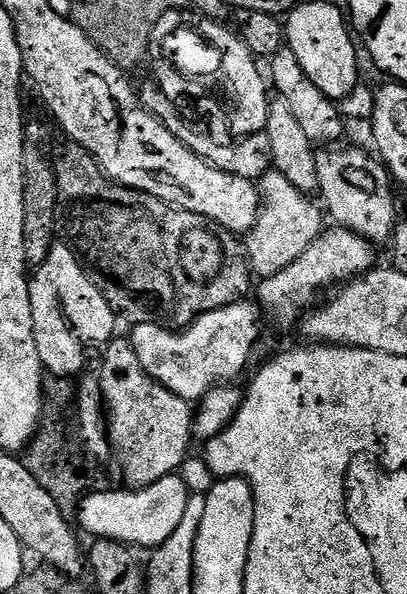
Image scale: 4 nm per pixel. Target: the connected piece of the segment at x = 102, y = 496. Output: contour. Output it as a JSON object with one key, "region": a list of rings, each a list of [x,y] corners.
{"region":[[[178,473],[168,475],[146,489],[124,491],[100,489],[79,505],[78,519],[93,538],[119,541],[138,549],[157,549],[173,537],[184,519],[191,495],[185,476]]]}

